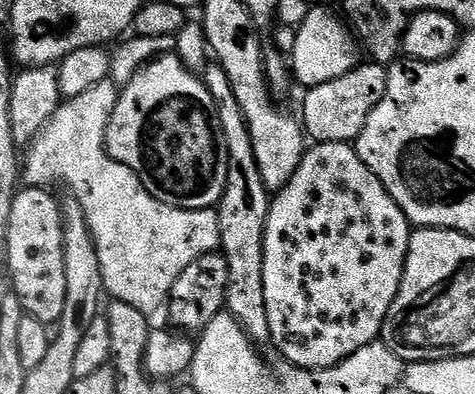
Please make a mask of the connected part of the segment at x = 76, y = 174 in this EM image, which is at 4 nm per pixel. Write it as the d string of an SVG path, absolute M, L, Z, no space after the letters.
M108 79L104 83L96 83L96 87L84 91L84 95L63 100L40 132L30 141L24 153L20 177L30 187L45 186L45 181L63 181L70 188L69 196L78 201L82 208L94 240L103 290L107 294L111 293L109 296L113 300L128 303L150 315L153 314L153 309L158 309L161 305L163 308L167 304L172 283L185 267L200 255L215 252L219 248L220 235L216 231L198 233L199 210L177 209L160 203L160 199L153 197L143 187L142 180L132 170L112 159L107 153L106 128L118 102L119 92L119 86Z

